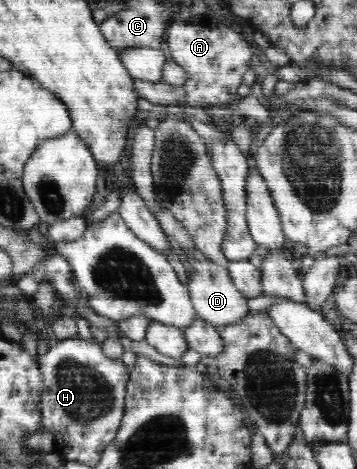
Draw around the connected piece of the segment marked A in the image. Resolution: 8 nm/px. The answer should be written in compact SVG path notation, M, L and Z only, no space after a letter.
M177 21L169 24L165 40L170 47L172 59L184 68L187 78L183 83L185 89L184 106L208 108L211 106L228 106L237 103L242 97L238 95L238 87L242 85L244 73L254 67L254 53L250 43L246 41L241 30L221 21L209 27L191 21Z

